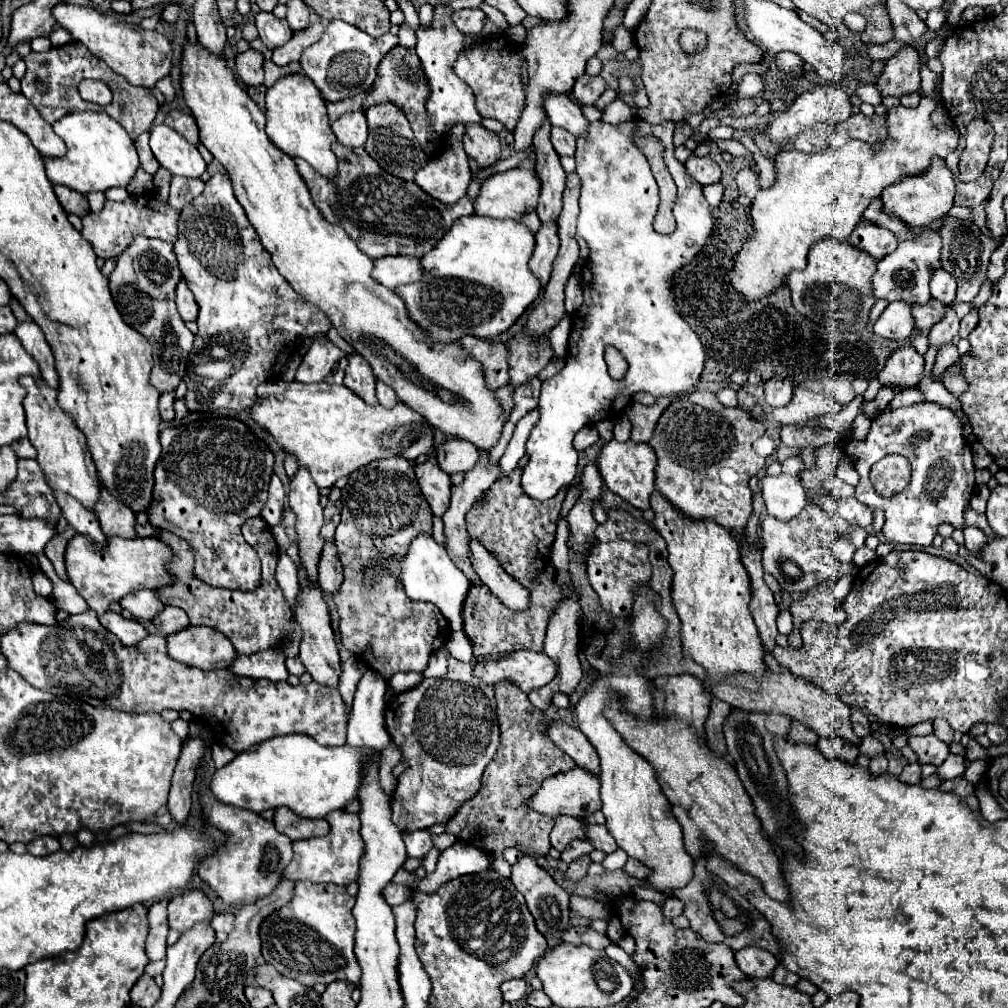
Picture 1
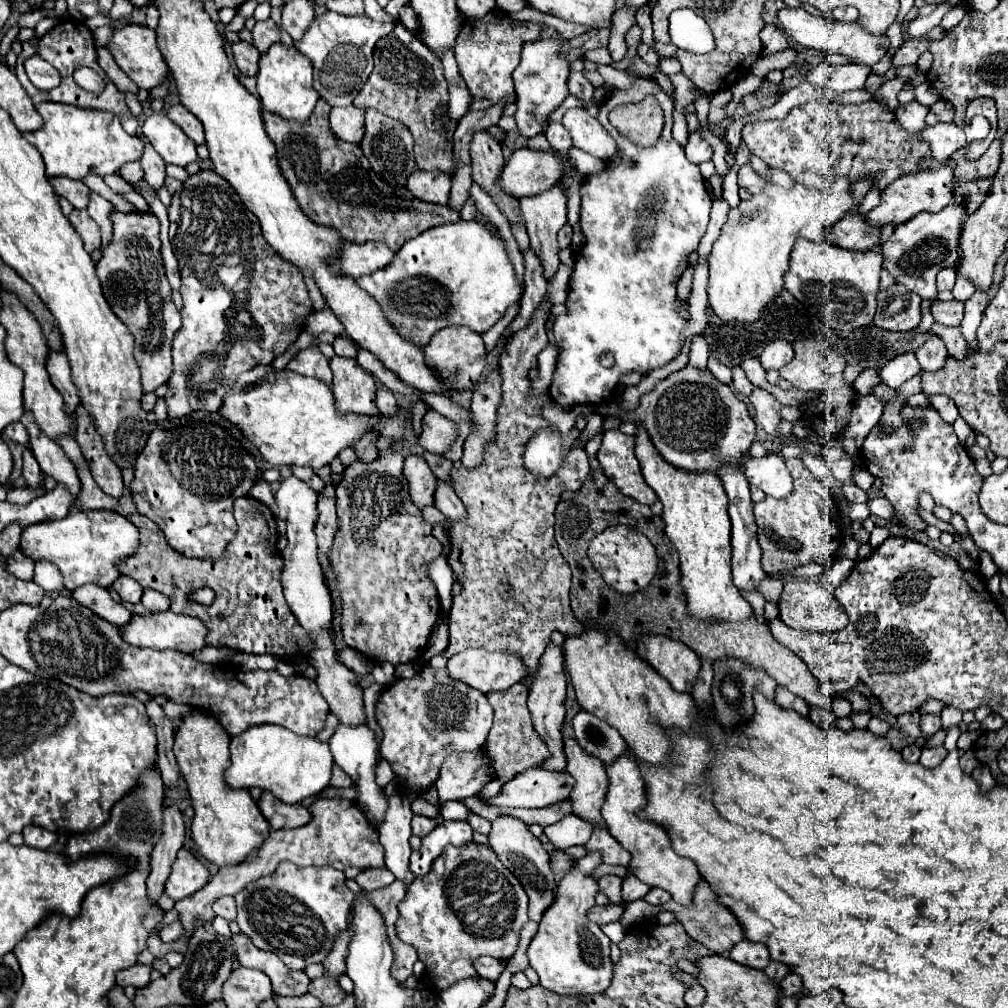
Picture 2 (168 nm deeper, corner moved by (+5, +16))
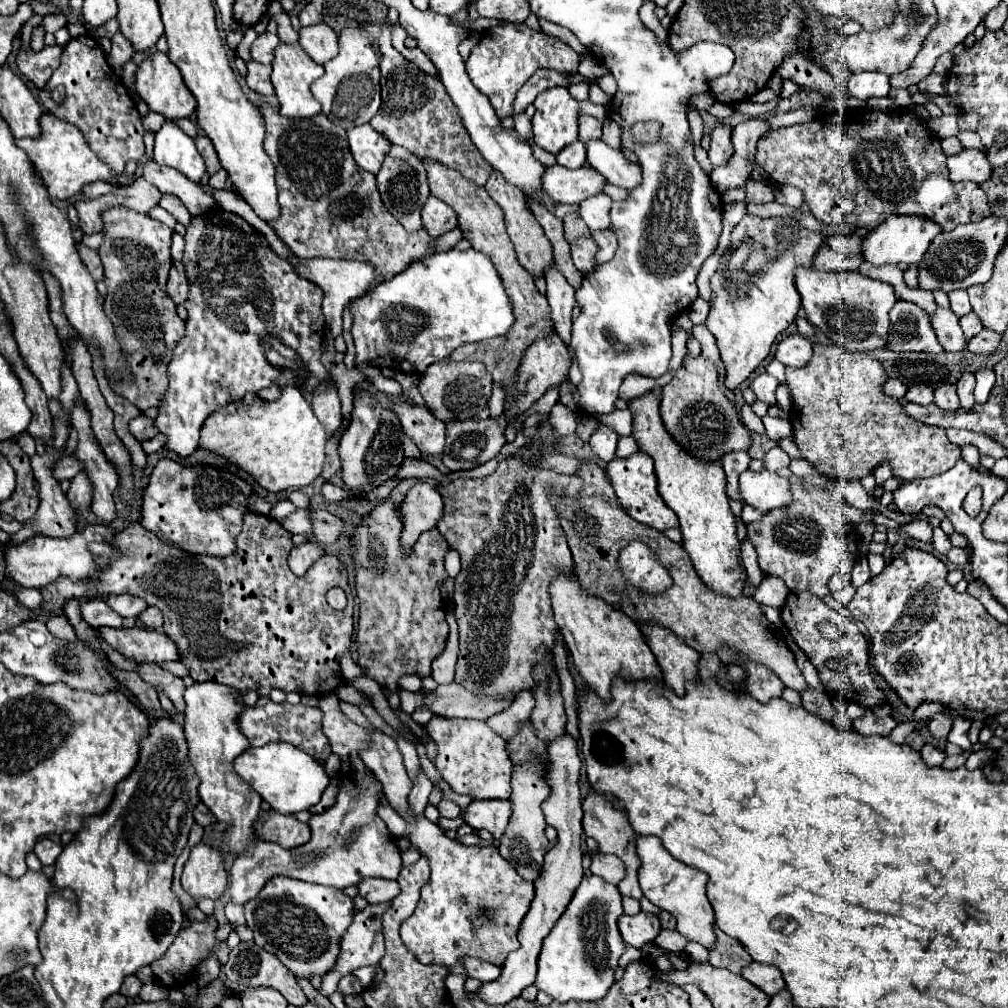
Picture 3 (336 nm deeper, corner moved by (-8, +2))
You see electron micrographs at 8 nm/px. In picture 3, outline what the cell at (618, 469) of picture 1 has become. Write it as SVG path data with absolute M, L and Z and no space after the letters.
M634 452L628 458L614 458L612 462L608 462L606 474L614 486L614 492L622 504L622 508L638 522L648 524L660 532L664 532L666 528L678 526L678 518L676 514L662 502L658 490L656 490L656 476L654 476L654 466L652 466L652 458L644 452Z

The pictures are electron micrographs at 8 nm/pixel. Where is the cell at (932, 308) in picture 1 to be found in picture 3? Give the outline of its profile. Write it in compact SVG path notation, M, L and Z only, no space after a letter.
M984 328L982 334L976 334L974 338L970 338L970 342L966 342L966 348L976 354L990 354L996 350L998 342L1000 342L1000 334Z

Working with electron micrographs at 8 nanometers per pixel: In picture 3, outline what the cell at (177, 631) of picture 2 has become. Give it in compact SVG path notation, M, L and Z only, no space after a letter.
M100 628L100 636L122 656L134 662L168 662L182 660L176 642L156 630L144 628Z

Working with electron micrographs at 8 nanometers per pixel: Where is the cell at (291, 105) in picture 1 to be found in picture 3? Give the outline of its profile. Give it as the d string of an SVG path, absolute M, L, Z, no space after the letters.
M280 44L274 52L274 64L272 64L272 84L280 102L280 114L286 118L312 118L314 114L320 114L322 106L312 96L310 84L324 74L324 68L316 64L302 48L300 44Z

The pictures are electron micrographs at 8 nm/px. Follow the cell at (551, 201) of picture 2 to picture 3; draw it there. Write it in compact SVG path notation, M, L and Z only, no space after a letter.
M552 262L550 268L544 270L546 276L546 298L552 308L552 322L560 338L568 344L570 342L570 326L572 326L572 306L574 306L574 288L568 284L566 276L558 270Z

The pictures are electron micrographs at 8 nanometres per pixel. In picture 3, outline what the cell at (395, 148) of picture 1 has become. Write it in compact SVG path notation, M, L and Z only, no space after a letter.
M392 144L388 154L386 154L386 160L382 162L380 172L376 174L376 182L378 182L378 190L380 190L380 196L382 196L382 202L402 222L402 226L406 230L410 230L410 232L422 228L420 212L422 212L424 202L430 196L424 162L416 154L410 154L410 150Z

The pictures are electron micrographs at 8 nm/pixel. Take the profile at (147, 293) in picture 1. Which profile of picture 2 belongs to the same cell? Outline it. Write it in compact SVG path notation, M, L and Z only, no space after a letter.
M111 212L113 240L101 250L97 276L103 296L115 316L129 328L135 338L135 360L141 370L143 392L153 392L171 376L171 342L181 328L181 316L171 300L171 286L165 278L159 252L159 220L143 212Z

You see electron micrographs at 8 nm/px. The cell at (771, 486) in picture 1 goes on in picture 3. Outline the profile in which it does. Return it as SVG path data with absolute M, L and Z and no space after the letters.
M746 470L740 476L740 492L744 502L758 508L760 512L770 512L792 502L790 480L768 470L762 472Z

